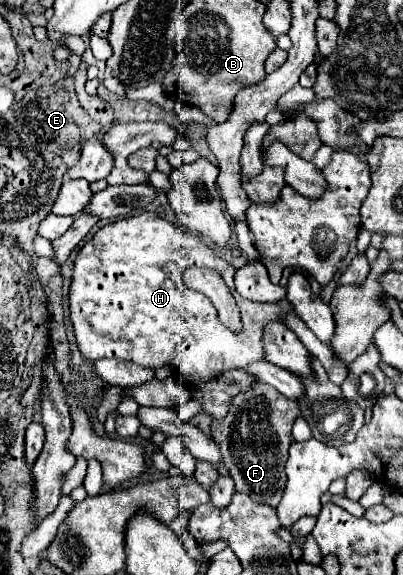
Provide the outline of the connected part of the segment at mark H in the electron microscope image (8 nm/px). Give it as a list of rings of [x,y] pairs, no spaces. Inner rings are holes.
[[[145,212],[139,216],[119,218],[113,224],[107,224],[95,232],[91,240],[83,244],[73,268],[73,282],[69,288],[69,308],[71,308],[71,322],[75,330],[77,344],[83,344],[83,356],[91,360],[103,358],[119,358],[131,360],[135,364],[147,368],[161,368],[163,364],[173,362],[177,376],[189,384],[207,382],[219,376],[223,370],[231,366],[247,366],[251,362],[265,360],[263,348],[263,328],[269,322],[283,322],[287,310],[291,310],[289,300],[279,300],[275,304],[259,304],[245,300],[233,284],[235,268],[219,258],[211,246],[203,242],[203,238],[195,234],[183,234],[179,228],[153,212]],[[189,266],[211,266],[215,272],[227,280],[227,286],[237,300],[243,320],[243,332],[233,334],[217,316],[215,306],[205,294],[191,290],[183,282],[183,272]]]

